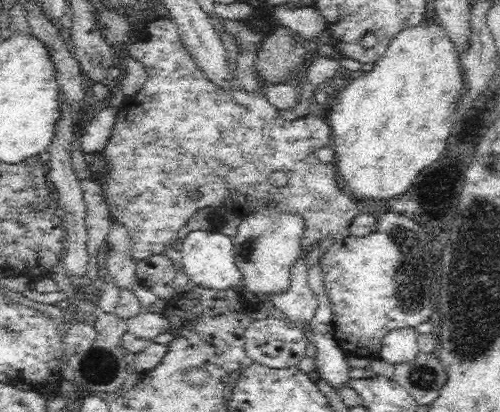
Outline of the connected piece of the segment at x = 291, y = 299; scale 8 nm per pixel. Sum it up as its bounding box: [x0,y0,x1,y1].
[269,257,319,325]

